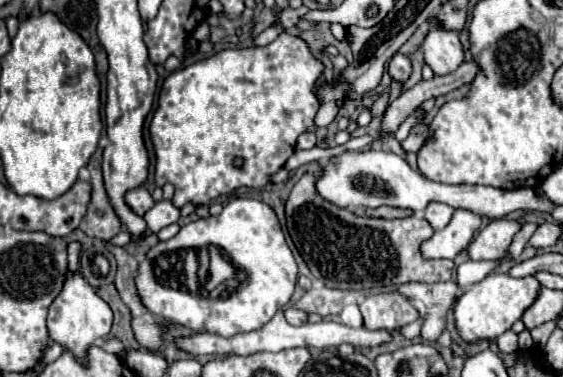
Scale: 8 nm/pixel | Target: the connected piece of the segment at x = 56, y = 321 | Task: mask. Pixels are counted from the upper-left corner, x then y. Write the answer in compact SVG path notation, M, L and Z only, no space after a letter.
M67 271L67 281L63 283L59 297L55 297L55 301L51 303L47 315L47 329L51 339L61 343L73 355L77 355L77 359L85 361L85 351L93 345L95 339L107 337L111 323L113 323L113 313L109 305L95 293L91 285L87 285L85 277L79 271Z

